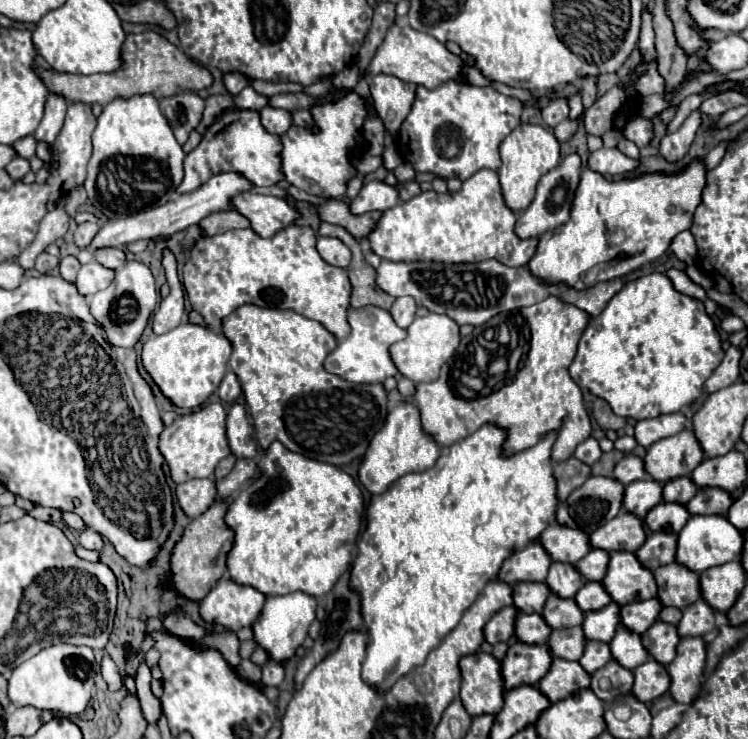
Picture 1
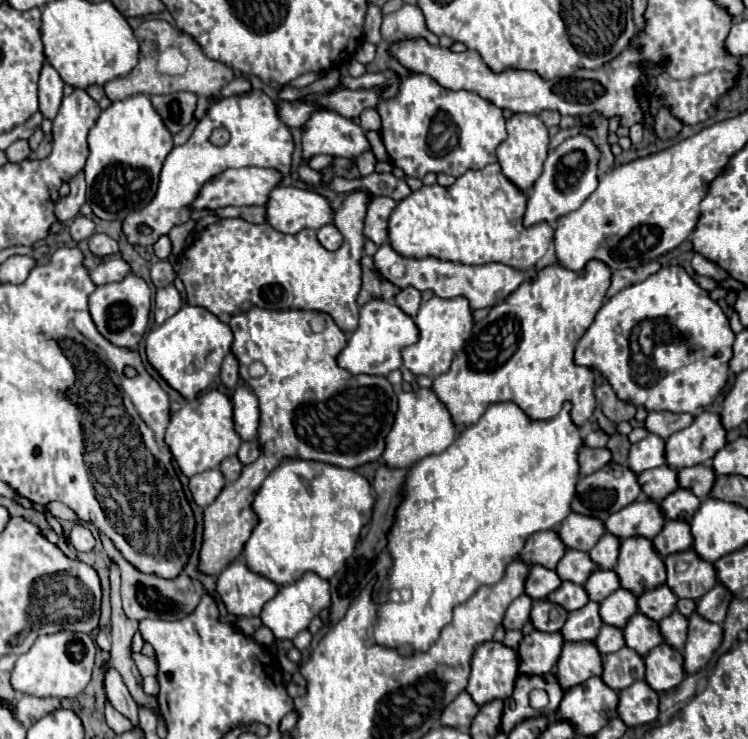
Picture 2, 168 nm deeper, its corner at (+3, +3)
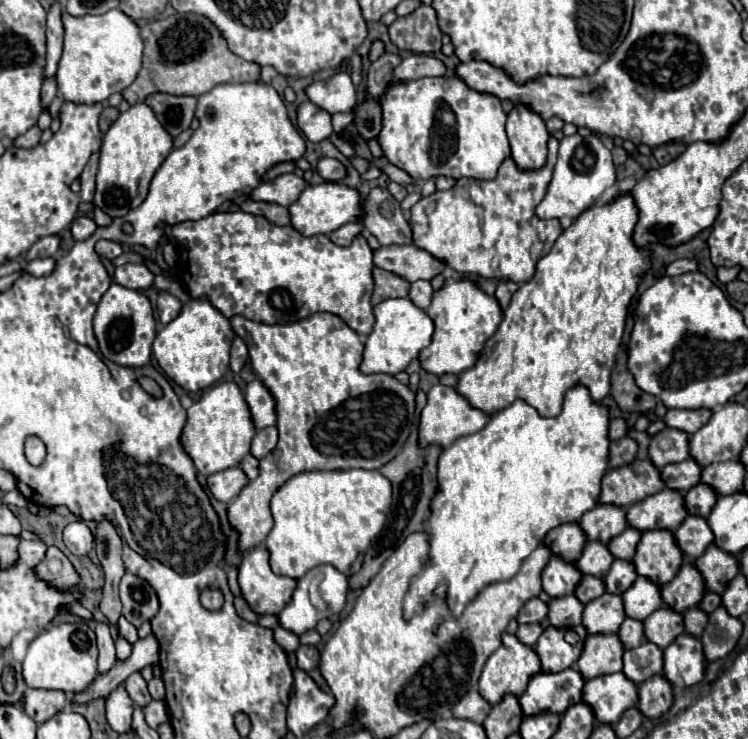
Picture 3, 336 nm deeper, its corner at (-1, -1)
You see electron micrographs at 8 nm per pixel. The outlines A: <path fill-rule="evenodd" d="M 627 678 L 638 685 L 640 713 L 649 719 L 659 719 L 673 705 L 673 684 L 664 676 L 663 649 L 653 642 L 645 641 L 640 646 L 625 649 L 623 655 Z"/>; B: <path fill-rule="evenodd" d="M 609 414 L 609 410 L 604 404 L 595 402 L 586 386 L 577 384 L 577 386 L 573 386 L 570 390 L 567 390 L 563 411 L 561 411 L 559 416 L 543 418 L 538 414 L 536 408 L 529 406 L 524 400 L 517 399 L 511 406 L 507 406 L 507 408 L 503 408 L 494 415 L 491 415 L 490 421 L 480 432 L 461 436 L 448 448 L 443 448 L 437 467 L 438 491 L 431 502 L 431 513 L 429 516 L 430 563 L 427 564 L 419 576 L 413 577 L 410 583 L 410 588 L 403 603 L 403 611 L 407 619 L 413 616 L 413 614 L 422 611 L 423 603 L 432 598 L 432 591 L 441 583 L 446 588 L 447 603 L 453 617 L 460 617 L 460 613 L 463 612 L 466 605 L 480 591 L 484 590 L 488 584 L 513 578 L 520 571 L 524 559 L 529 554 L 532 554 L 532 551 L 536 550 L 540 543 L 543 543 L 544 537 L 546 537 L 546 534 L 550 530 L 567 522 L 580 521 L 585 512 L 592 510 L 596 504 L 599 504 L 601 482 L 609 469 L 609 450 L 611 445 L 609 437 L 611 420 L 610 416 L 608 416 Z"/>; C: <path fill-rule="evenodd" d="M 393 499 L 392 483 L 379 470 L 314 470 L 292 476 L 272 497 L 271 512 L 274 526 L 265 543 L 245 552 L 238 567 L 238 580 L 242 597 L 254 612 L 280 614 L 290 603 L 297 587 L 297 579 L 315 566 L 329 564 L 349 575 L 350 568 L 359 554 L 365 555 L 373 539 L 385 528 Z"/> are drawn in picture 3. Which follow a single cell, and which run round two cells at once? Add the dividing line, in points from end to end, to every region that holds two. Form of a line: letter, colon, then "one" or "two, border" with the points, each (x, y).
A: two, border (662, 673), (657, 673), (638, 685)
B: one
C: two, border (265, 543), (271, 568), (278, 574), (297, 578)

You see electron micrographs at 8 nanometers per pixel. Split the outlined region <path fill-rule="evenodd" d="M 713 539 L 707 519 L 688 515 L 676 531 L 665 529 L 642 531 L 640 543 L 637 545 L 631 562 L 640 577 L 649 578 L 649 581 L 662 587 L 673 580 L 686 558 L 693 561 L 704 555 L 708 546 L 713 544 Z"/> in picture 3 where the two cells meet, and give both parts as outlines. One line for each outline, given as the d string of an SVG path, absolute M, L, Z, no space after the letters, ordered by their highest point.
M688 515L680 527L674 531L677 546L687 559L696 560L704 555L705 550L713 544L713 533L707 519Z
M658 529L642 531L631 562L640 577L649 578L662 587L673 580L685 559L677 546L674 531Z

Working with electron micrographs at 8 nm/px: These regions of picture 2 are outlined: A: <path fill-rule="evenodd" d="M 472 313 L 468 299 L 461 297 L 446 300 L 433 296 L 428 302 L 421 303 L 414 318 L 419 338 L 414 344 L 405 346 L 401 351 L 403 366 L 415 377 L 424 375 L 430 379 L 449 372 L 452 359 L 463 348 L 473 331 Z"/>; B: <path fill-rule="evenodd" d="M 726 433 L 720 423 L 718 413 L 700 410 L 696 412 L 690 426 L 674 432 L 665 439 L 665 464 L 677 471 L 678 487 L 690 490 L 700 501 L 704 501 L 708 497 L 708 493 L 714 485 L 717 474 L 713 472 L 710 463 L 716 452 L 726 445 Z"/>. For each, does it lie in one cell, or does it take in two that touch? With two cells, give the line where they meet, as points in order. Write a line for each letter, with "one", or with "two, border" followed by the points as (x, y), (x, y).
A: one
B: two, border (709, 464), (700, 463), (680, 468), (677, 471)

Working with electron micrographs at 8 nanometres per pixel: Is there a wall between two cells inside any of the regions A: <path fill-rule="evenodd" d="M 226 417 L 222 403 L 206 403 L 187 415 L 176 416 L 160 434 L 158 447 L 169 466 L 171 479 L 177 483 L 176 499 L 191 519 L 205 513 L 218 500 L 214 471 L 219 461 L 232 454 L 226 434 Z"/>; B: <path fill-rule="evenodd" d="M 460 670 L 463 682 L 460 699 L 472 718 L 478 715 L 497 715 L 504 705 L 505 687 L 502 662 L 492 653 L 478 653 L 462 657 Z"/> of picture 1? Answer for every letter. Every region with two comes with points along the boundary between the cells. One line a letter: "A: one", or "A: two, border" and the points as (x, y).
A: two, border (213, 476), (191, 478), (177, 484)
B: one

